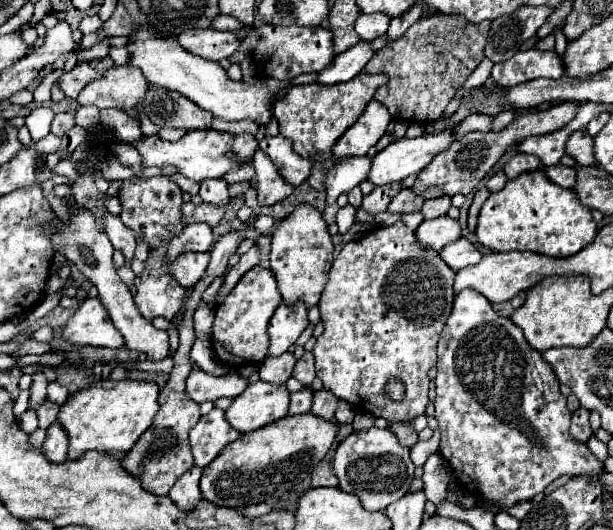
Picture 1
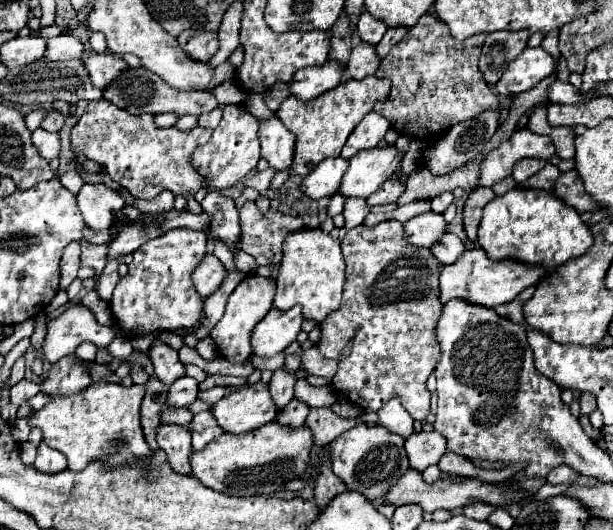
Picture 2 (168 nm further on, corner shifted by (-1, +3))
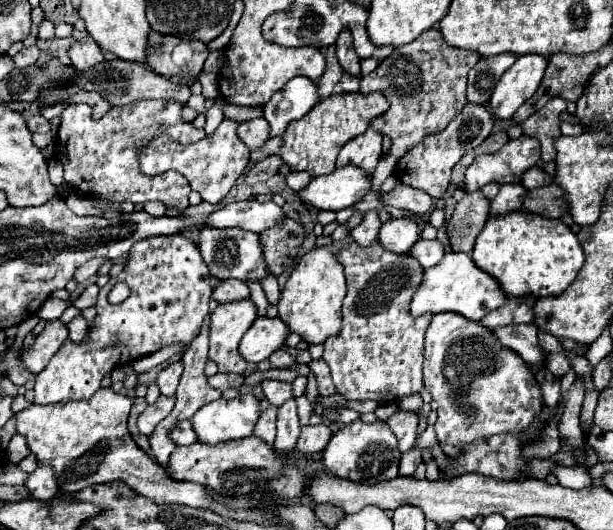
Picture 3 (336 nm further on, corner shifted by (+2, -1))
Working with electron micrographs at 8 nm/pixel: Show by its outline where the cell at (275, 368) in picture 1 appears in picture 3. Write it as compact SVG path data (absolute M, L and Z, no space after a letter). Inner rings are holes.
M270 404L270 406L260 414L258 424L256 424L256 430L254 430L254 436L264 438L270 446L274 444L274 436L276 436L276 412L278 412L278 408Z

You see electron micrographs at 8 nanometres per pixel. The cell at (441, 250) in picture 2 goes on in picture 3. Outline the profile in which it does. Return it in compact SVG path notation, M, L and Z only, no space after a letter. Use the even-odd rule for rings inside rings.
M436 238L436 240L420 240L416 242L416 246L412 246L410 254L420 262L420 266L424 268L430 268L430 266L436 266L442 262L446 250L444 250L444 244Z

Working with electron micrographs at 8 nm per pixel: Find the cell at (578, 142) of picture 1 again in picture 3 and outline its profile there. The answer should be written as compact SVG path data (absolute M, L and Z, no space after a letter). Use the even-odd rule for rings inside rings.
M554 96L552 100L546 102L544 108L540 108L536 114L532 114L528 120L522 122L522 130L524 130L524 134L540 140L540 146L542 146L542 160L544 160L544 162L552 162L552 160L556 158L554 142L560 138L560 118L558 118L558 114L562 114L564 110L566 110L566 100Z

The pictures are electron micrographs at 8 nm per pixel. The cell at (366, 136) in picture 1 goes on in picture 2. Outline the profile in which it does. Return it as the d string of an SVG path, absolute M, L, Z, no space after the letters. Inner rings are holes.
M371 112L367 114L361 124L351 132L347 144L343 146L343 152L341 156L343 158L351 158L353 154L357 154L359 150L371 150L371 148L377 148L377 144L383 140L385 132L389 130L389 122L379 116L377 112Z

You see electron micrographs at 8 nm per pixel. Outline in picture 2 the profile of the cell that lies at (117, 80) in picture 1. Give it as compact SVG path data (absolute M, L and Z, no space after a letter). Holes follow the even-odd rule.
M93 54L89 58L83 58L83 64L93 80L93 84L97 88L105 88L109 82L113 82L113 78L119 76L119 72L123 72L123 68L127 68L125 60L119 54Z

